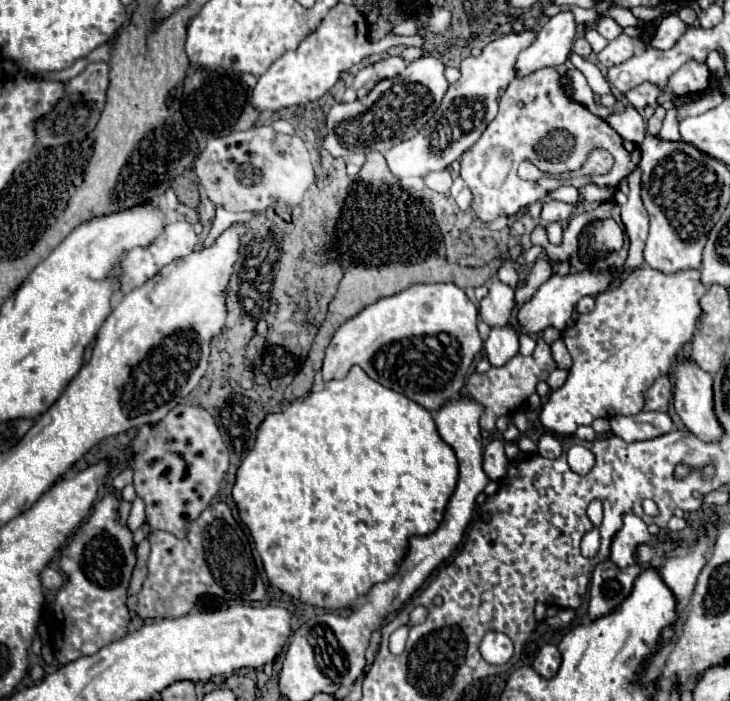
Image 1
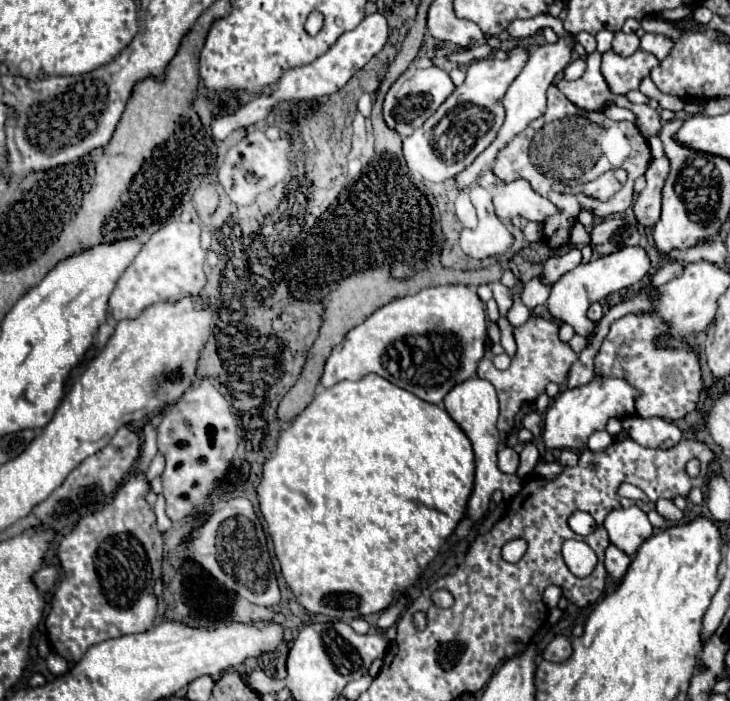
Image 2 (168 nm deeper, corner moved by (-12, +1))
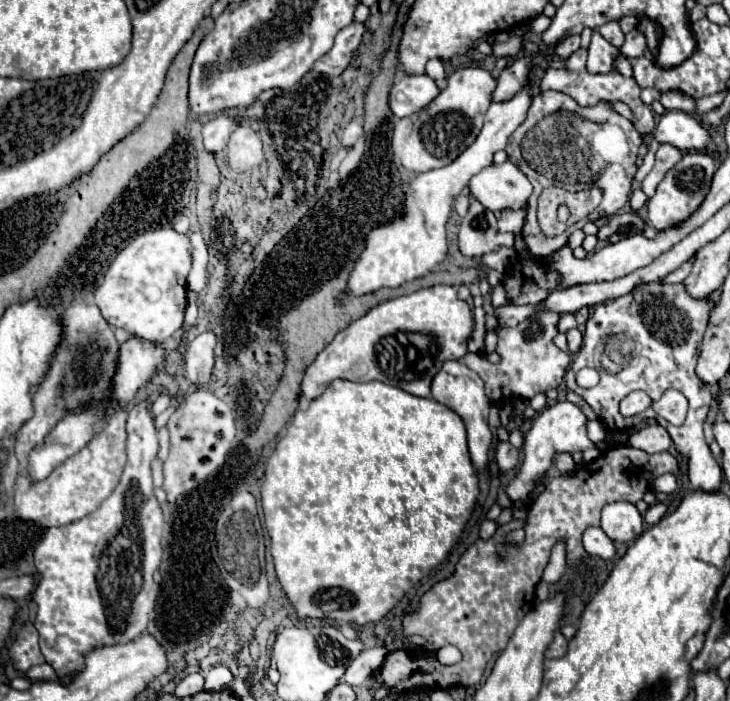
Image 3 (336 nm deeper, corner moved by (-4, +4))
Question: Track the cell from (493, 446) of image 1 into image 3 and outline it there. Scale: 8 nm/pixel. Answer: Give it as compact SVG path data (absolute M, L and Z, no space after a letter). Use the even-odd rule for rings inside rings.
M508 441L500 443L498 451L496 451L496 463L498 463L500 471L510 471L520 463L520 451L514 449Z

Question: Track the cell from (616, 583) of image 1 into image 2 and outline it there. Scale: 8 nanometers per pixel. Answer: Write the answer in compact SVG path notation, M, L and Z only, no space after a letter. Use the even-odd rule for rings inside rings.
M610 544L610 546L606 548L604 566L606 566L608 574L612 574L614 580L620 580L620 578L626 574L628 566L630 566L630 558L628 558L622 550L618 550L614 544Z

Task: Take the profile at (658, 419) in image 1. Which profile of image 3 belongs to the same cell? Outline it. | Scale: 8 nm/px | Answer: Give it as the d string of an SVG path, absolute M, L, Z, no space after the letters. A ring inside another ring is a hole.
M652 423L634 431L628 439L628 445L648 451L648 453L660 453L672 445L672 439L664 427L660 427L658 423Z

